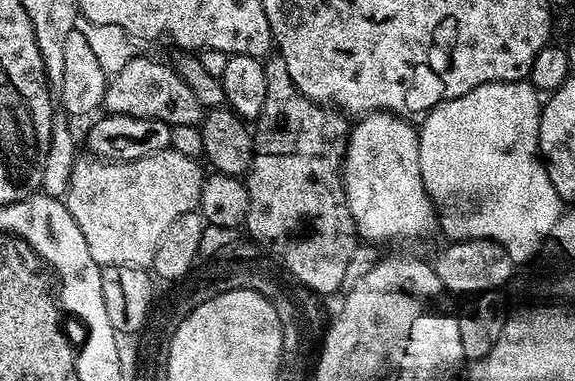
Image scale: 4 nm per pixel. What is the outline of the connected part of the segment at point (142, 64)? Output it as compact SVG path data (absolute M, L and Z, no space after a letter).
M136 56L116 74L110 75L102 109L108 114L124 114L138 118L165 120L169 125L189 124L199 126L203 121L205 107L193 96L193 88L181 80L174 65L154 62L151 58Z

